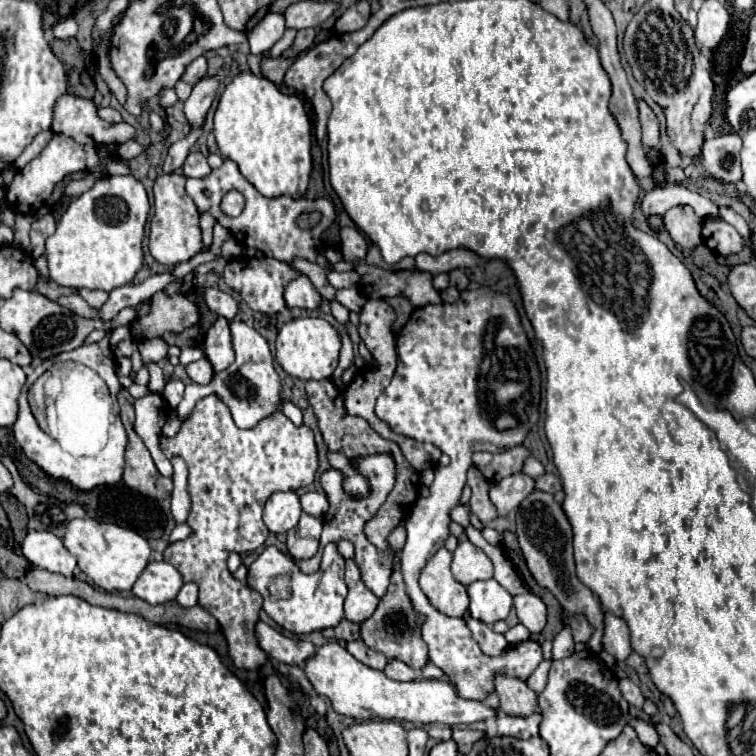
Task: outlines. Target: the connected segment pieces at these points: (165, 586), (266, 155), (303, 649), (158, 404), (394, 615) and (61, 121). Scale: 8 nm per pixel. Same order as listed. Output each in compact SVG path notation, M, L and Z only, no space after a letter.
M153 560L145 566L143 574L137 578L133 594L149 604L163 604L175 600L181 586L183 580L175 566L171 566L165 560Z
M251 70L235 74L225 86L215 110L215 138L223 158L237 162L241 174L267 198L289 194L301 198L307 190L311 176L311 124L305 114L303 102L295 94L283 94L271 80Z
M259 622L255 626L255 636L257 636L259 646L271 658L275 658L279 662L285 662L285 664L301 666L315 652L315 646L311 642L297 640L297 638L287 638L281 632L277 632L271 626L267 626L265 622Z
M147 394L145 398L135 400L135 416L137 416L135 418L135 432L141 436L147 450L151 452L151 458L153 458L157 470L163 476L171 478L173 466L159 448L161 428L165 424L165 416L169 416L169 412L171 412L171 408L161 394Z
M395 556L395 570L391 574L391 584L389 590L385 594L385 600L379 600L379 606L375 610L375 614L371 618L367 618L361 624L361 638L363 642L377 650L383 652L387 658L397 658L403 660L407 666L411 666L413 670L421 670L427 662L429 662L429 654L427 654L427 644L421 638L421 624L425 620L425 616L421 616L413 606L411 600L405 592L405 582L403 582L403 574L401 574L401 560Z
M65 94L61 100L57 100L51 130L55 134L71 136L79 144L87 144L87 138L91 138L95 144L123 144L127 140L135 140L137 136L137 130L131 124L109 124L99 118L91 100L71 94Z

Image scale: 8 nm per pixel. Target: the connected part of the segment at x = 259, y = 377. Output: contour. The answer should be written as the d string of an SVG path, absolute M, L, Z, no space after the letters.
M231 320L229 330L231 330L233 350L237 354L237 360L225 372L217 372L207 386L189 384L185 388L185 398L175 408L177 414L181 416L181 420L185 420L185 416L189 416L193 406L209 394L217 394L225 400L225 404L231 408L233 420L239 428L253 428L261 418L265 418L281 408L281 382L273 368L273 356L271 356L267 340L255 328L247 326L241 320Z

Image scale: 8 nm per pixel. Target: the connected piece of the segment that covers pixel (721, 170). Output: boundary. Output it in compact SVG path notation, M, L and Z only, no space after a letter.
M723 134L711 140L705 140L701 154L687 166L687 176L697 178L713 178L727 184L735 184L741 180L741 138L737 134Z

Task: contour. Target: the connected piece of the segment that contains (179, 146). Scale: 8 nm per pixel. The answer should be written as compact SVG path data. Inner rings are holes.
M193 128L187 138L177 140L175 144L171 144L169 154L167 154L167 158L165 158L165 164L163 164L163 172L165 172L165 174L171 174L171 172L175 172L177 168L183 166L187 154L189 154L191 144L193 144L199 136L201 136L201 128Z

